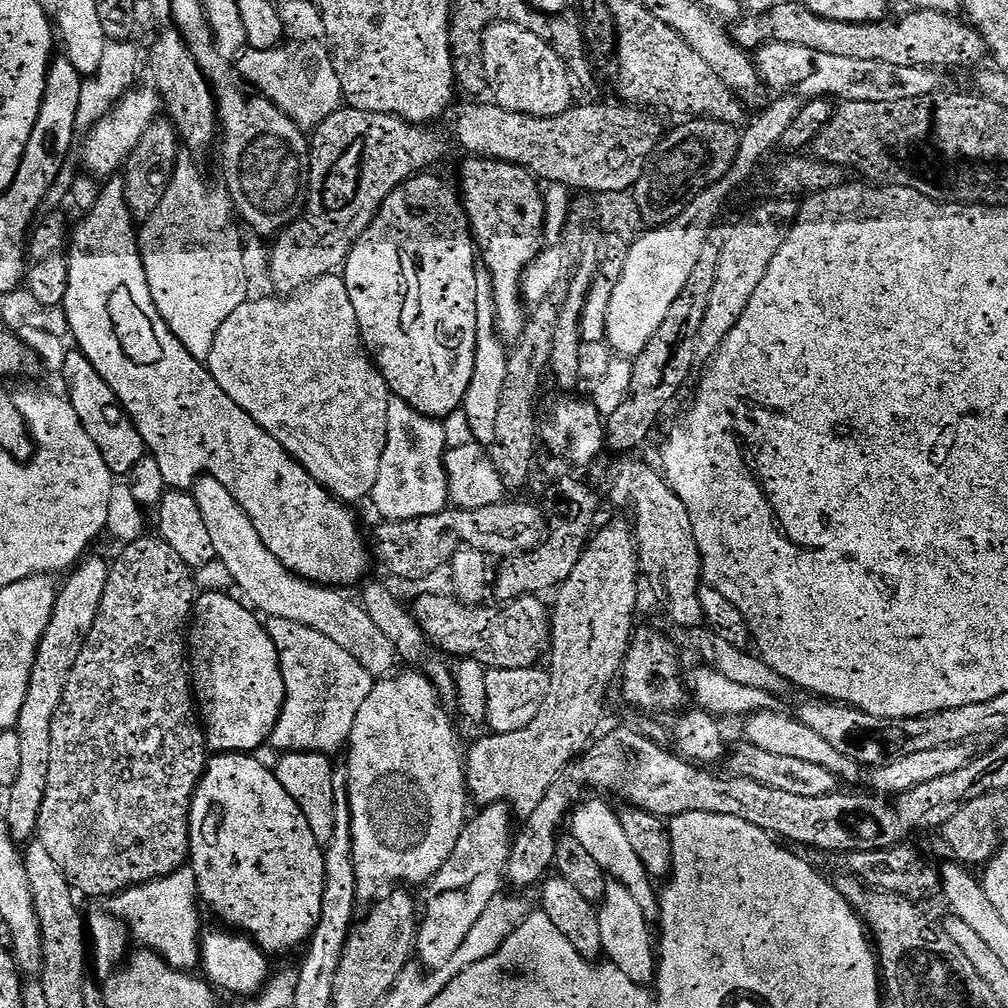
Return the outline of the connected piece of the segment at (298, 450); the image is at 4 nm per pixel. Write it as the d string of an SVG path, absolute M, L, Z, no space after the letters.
M336 278L336 280L330 281L328 288L316 287L320 286L297 291L295 294L289 295L292 296L289 300L271 298L264 301L250 301L240 307L233 307L214 338L206 367L221 393L227 394L236 402L248 400L248 404L246 403L248 419L254 421L271 440L278 442L281 448L304 469L311 479L315 480L325 492L331 494L337 501L353 506L352 504L358 503L359 500L367 501L371 497L372 488L379 477L379 468L385 462L385 453L389 451L387 440L390 427L390 420L388 420L390 389L360 339L358 322L355 320L354 308L347 298L343 279Z

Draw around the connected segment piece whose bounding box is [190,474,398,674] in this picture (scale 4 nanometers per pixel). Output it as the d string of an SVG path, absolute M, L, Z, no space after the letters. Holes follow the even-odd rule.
M207 474L201 475L191 485L190 495L196 501L206 524L212 524L211 536L216 536L219 563L222 562L228 567L229 574L236 579L234 584L237 589L248 588L248 592L260 592L260 600L264 600L264 609L272 608L272 616L276 612L288 612L288 618L296 616L295 623L308 620L308 627L316 624L314 631L324 628L321 634L328 632L325 636L328 639L336 636L336 640L340 640L338 647L344 644L343 651L352 648L349 655L356 652L352 659L364 671L386 672L382 674L392 672L390 670L396 664L397 649L374 626L370 614L364 611L355 599L347 600L340 593L343 591L317 584L288 571L281 560L276 560L274 554L270 554L270 550L260 540L252 519L240 509L240 503L232 497L226 486L222 486L222 482ZM368 652L376 652L377 659L369 662Z

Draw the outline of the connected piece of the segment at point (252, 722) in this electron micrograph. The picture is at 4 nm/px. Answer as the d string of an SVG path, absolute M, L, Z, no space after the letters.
M208 592L205 596L197 595L194 600L194 615L190 620L190 631L186 636L186 652L190 657L190 680L194 685L194 700L198 705L198 716L206 725L206 740L212 744L220 754L252 754L255 748L265 747L266 741L273 733L281 714L282 697L285 695L284 680L281 676L280 663L275 645L269 640L265 625L255 620L256 617L249 609L245 608L239 599L231 600L220 592Z

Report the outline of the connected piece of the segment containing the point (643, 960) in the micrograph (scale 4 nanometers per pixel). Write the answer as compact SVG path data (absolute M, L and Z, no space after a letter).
M609 881L605 885L597 916L601 951L609 963L618 966L619 972L635 985L651 987L655 983L658 962L654 955L654 940L653 937L651 940L648 930L650 924L637 895L630 892L625 883Z

